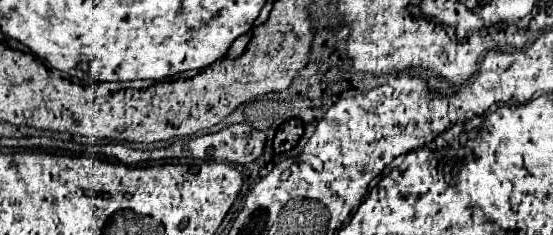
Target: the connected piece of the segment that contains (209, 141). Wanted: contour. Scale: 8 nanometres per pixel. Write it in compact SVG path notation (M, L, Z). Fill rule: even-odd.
M232 124L214 134L204 134L188 140L188 150L202 160L250 164L266 144L266 134L250 128L250 124Z

